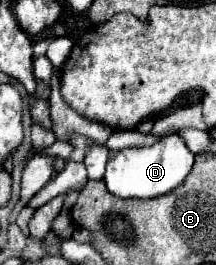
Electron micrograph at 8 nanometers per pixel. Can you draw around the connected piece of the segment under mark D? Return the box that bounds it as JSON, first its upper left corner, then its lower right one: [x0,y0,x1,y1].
[103,136,195,198]

